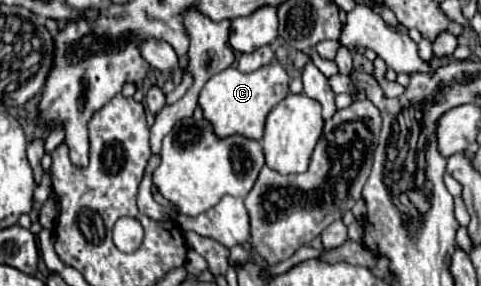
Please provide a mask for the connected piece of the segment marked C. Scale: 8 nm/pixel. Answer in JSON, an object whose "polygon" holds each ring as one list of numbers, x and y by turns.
{"polygon":[[278,61,264,65,252,73,242,73,236,67,228,67,216,73,200,91,198,105,204,113,204,119,212,123,214,135,218,139,242,135,254,141,260,141,264,135,266,115,274,105,278,105,288,93,288,73]]}

